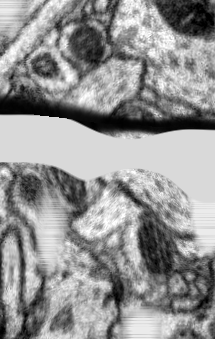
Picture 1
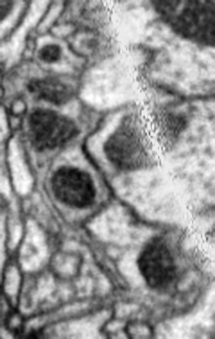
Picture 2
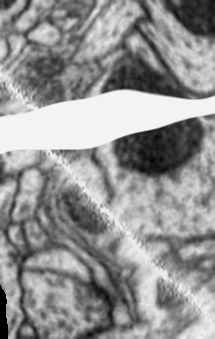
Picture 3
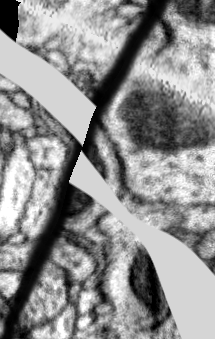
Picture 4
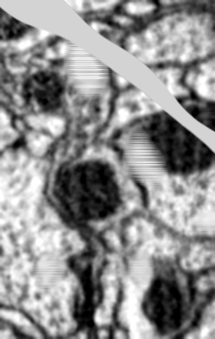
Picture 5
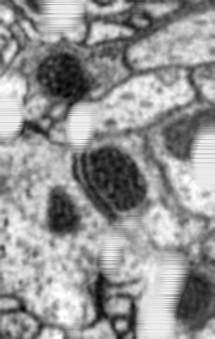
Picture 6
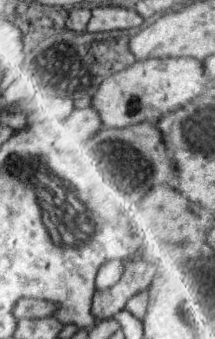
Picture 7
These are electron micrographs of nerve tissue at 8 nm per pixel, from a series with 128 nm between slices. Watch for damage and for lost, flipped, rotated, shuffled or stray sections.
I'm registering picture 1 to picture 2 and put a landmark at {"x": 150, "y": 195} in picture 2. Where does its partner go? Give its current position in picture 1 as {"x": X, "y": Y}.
{"x": 147, "y": 181}

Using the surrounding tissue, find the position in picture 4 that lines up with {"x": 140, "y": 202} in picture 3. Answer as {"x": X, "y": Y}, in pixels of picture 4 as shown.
{"x": 134, "y": 175}

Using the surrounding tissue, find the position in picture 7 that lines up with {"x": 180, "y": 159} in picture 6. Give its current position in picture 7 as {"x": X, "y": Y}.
{"x": 175, "y": 152}

